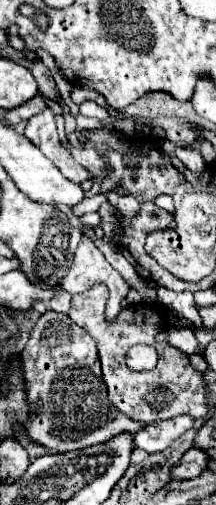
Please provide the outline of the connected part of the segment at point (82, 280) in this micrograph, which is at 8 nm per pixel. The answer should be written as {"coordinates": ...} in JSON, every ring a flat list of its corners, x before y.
{"coordinates":[[82,238,74,254,72,268,62,280,62,288,73,295,83,293,100,283,108,286,110,290,106,316,114,320,116,314,120,312,122,300,128,294,128,282,120,276,120,272,116,272,108,264,104,254,96,248,96,244,90,238]]}

